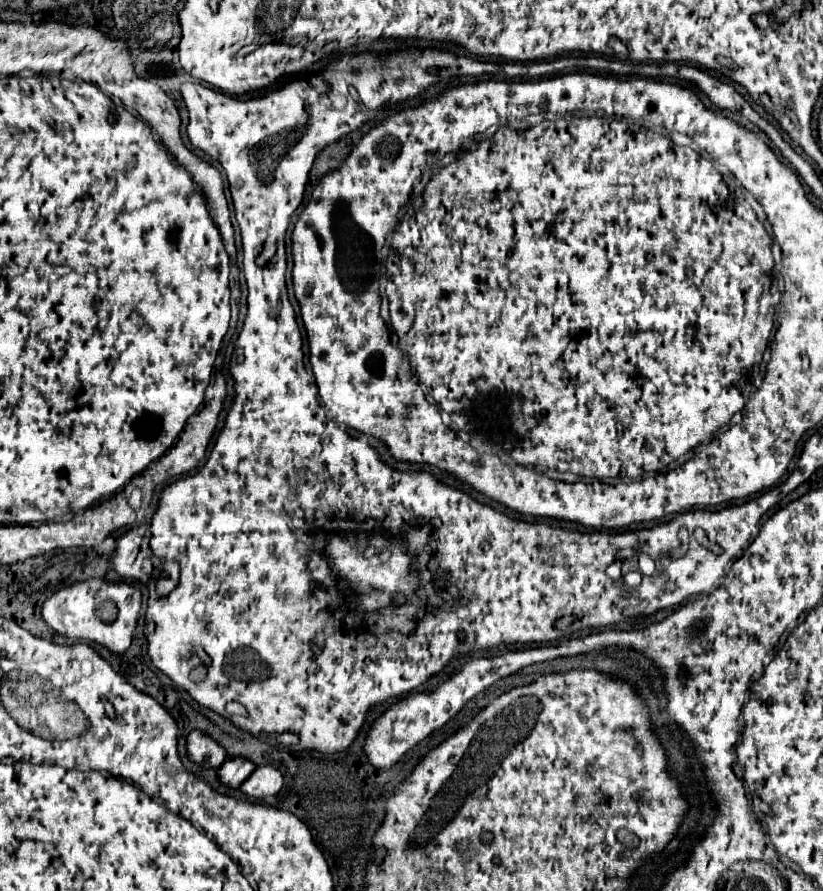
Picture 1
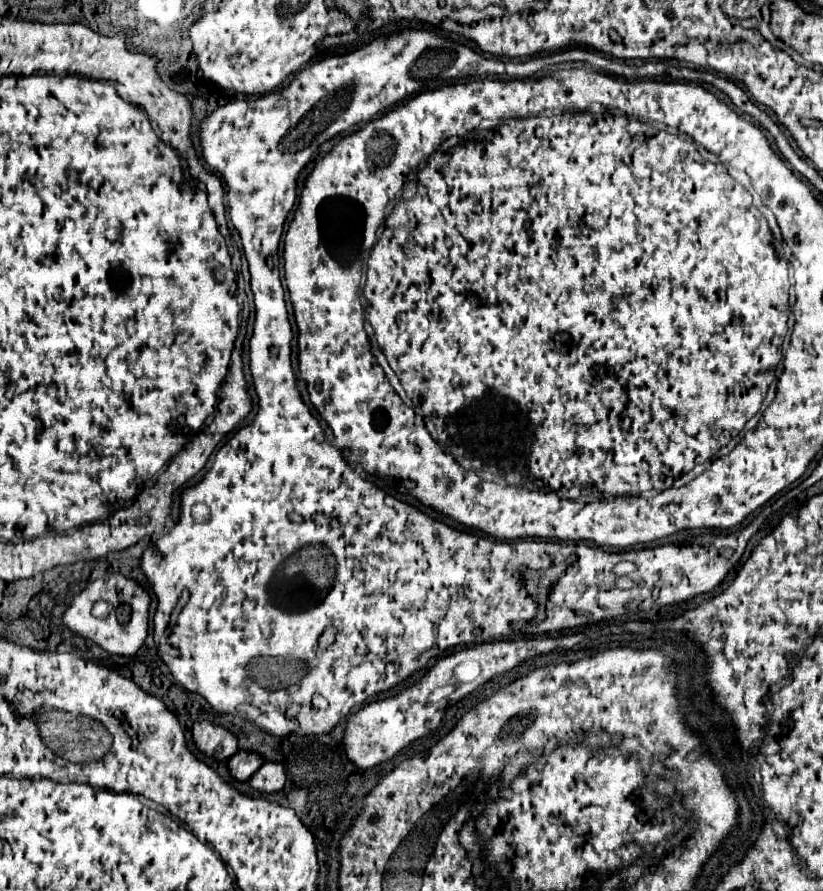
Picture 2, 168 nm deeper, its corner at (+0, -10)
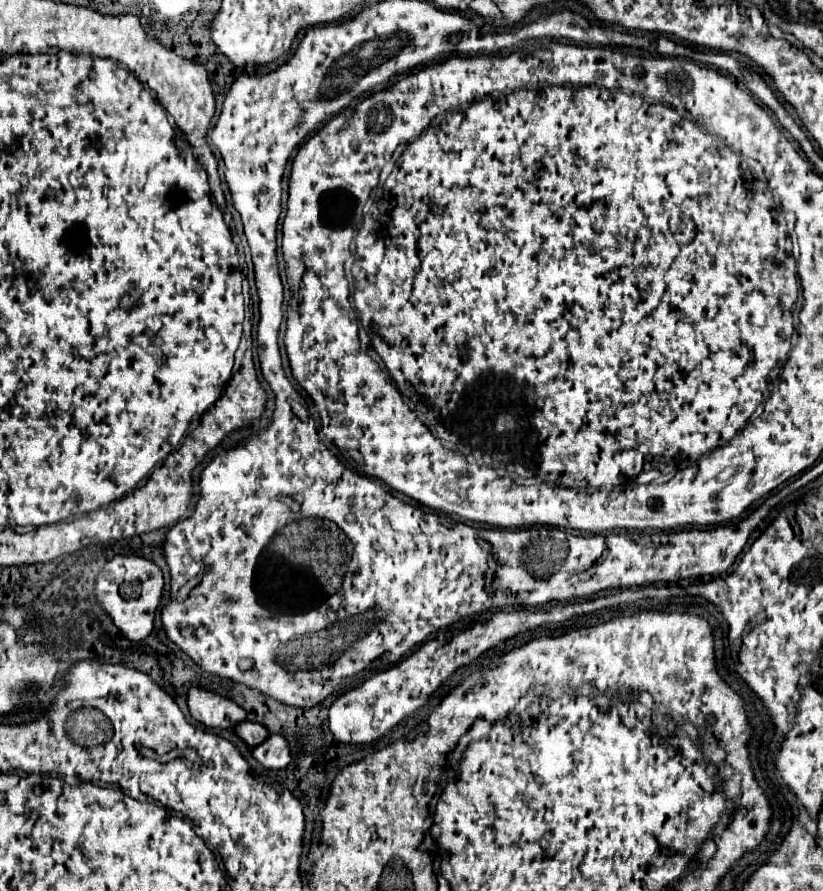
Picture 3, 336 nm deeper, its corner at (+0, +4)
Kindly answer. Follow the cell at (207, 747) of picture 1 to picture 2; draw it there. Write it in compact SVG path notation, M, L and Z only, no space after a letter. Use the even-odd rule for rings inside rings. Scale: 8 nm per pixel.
M196 722L192 728L192 736L194 736L196 748L202 754L216 756L216 752L220 750L220 762L226 762L230 756L238 752L236 738L228 730L214 726L210 722Z

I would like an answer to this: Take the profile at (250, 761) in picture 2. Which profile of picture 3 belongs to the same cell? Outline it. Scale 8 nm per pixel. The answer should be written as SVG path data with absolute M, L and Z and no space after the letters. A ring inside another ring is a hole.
M244 720L244 722L238 722L238 724L236 724L236 734L238 734L250 748L254 748L254 746L258 746L258 744L268 736L268 730L266 730L262 724L258 724L258 722L248 722L248 720Z

